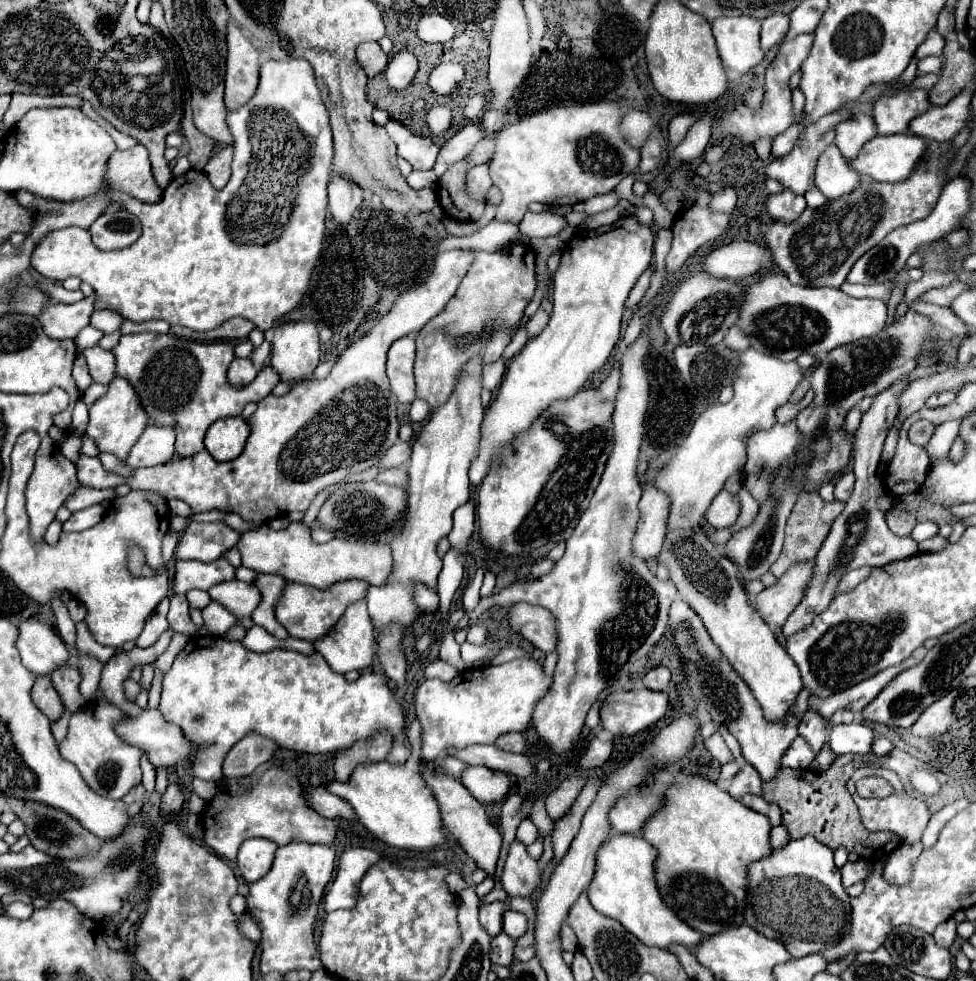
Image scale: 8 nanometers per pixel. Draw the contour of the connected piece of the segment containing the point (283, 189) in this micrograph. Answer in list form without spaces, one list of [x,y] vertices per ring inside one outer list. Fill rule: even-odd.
[[[293,58],[287,62],[279,62],[279,60],[267,60],[261,64],[261,72],[259,72],[259,86],[255,96],[243,104],[241,108],[227,112],[227,126],[233,134],[233,144],[235,144],[235,158],[233,158],[233,174],[229,184],[223,190],[215,190],[211,186],[211,182],[207,180],[203,172],[190,169],[185,176],[173,178],[173,182],[165,188],[161,202],[157,204],[143,204],[141,200],[135,200],[131,196],[123,196],[123,194],[115,194],[113,200],[123,200],[125,208],[131,214],[135,214],[143,226],[143,234],[141,238],[131,246],[131,248],[123,248],[123,250],[111,250],[111,252],[103,252],[99,248],[93,246],[91,236],[87,230],[81,228],[67,228],[67,230],[53,230],[47,232],[43,236],[43,240],[35,246],[33,254],[31,254],[31,266],[43,274],[45,278],[51,280],[65,280],[69,276],[77,276],[83,282],[91,284],[95,294],[97,294],[97,304],[95,308],[109,308],[119,312],[123,318],[129,318],[133,322],[145,322],[145,320],[165,320],[169,324],[179,324],[185,328],[191,328],[195,332],[207,332],[207,330],[215,330],[217,326],[221,326],[225,320],[241,316],[251,320],[259,330],[267,330],[275,320],[283,318],[289,310],[293,310],[303,294],[307,292],[309,286],[309,278],[311,278],[311,270],[317,262],[317,256],[321,252],[323,246],[323,236],[325,236],[325,206],[327,206],[327,180],[329,180],[329,172],[331,172],[331,160],[333,160],[333,142],[331,142],[331,130],[329,130],[329,118],[327,118],[327,108],[321,102],[317,84],[315,84],[315,76],[313,76],[313,68],[307,60],[303,58]]]

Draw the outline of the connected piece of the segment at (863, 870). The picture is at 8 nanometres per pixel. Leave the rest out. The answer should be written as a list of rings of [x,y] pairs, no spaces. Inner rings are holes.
[[[857,860],[857,862],[847,862],[841,868],[841,882],[843,886],[851,886],[855,882],[863,882],[869,874],[869,864],[865,860]]]

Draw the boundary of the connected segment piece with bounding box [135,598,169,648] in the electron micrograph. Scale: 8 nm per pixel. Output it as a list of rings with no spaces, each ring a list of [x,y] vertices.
[[[165,598],[163,602],[159,602],[159,606],[155,608],[153,616],[147,618],[147,624],[139,636],[139,640],[135,640],[135,644],[139,648],[149,648],[157,642],[157,638],[169,628],[169,622],[167,622],[167,610],[169,610],[169,598]]]

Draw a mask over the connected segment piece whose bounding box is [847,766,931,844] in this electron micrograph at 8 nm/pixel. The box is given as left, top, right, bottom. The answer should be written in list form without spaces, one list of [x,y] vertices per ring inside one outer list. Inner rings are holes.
[[[859,768],[855,770],[855,774],[851,776],[851,780],[847,782],[847,790],[851,792],[857,808],[859,808],[859,814],[861,814],[861,822],[863,826],[869,830],[869,832],[893,832],[893,834],[899,834],[907,844],[917,844],[921,842],[921,836],[923,836],[923,830],[931,818],[929,814],[929,808],[923,800],[919,800],[917,796],[911,796],[903,782],[899,780],[899,776],[887,768]],[[863,776],[883,776],[887,782],[891,782],[891,786],[895,788],[895,794],[889,796],[889,798],[861,798],[857,792],[855,792],[855,782]]]

